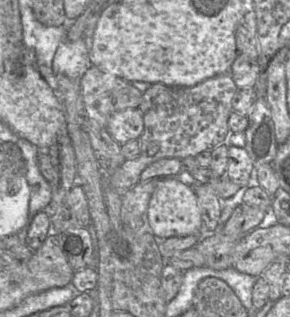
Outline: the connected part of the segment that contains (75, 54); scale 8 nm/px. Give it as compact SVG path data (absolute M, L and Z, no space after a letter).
M87 39L64 40L53 59L54 73L78 80L91 66L88 49Z

